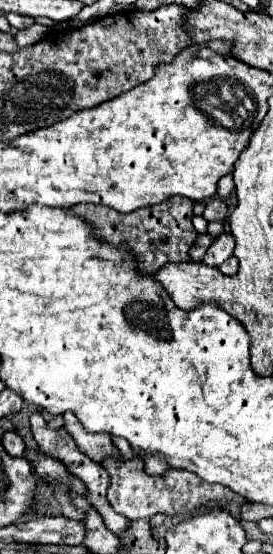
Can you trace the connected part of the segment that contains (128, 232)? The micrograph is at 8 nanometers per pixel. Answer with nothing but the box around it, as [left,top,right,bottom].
[71,196,199,274]

